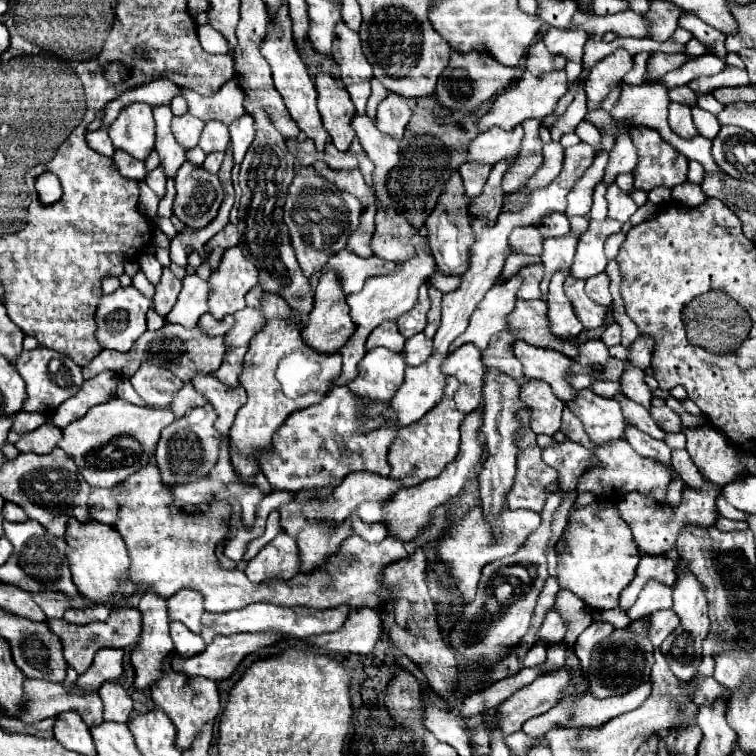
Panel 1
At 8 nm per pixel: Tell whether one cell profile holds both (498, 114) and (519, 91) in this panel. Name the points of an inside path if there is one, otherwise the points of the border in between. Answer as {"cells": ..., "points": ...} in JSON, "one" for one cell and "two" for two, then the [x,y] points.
{"cells":"one","points":[[513,105]]}

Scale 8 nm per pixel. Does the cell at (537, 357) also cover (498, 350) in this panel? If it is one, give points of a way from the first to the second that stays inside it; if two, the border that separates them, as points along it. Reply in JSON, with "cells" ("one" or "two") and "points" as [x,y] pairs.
{"cells":"two","points":[[518,338],[517,342],[513,343],[513,351],[522,363],[525,380]]}

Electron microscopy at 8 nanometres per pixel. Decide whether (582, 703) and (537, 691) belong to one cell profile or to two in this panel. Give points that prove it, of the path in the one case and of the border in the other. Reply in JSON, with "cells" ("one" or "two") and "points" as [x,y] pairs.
{"cells":"two","points":[[522,729],[526,720],[545,714],[550,708],[557,705],[563,697]]}

